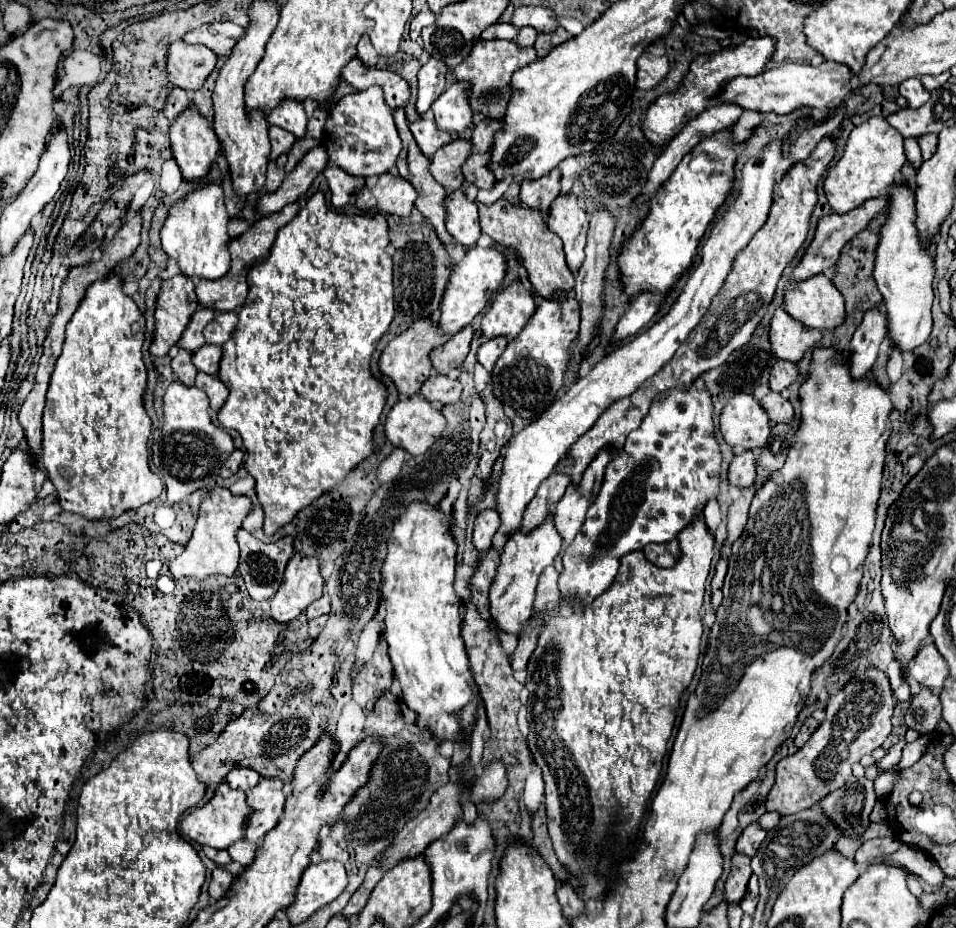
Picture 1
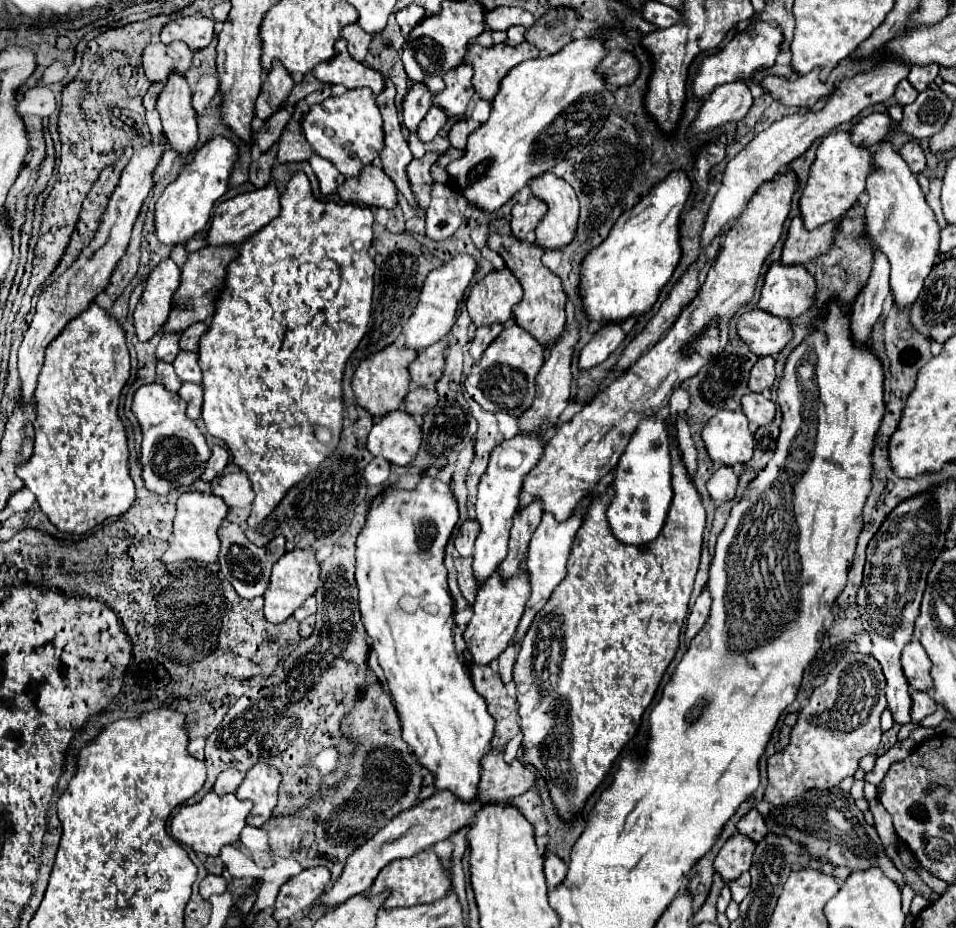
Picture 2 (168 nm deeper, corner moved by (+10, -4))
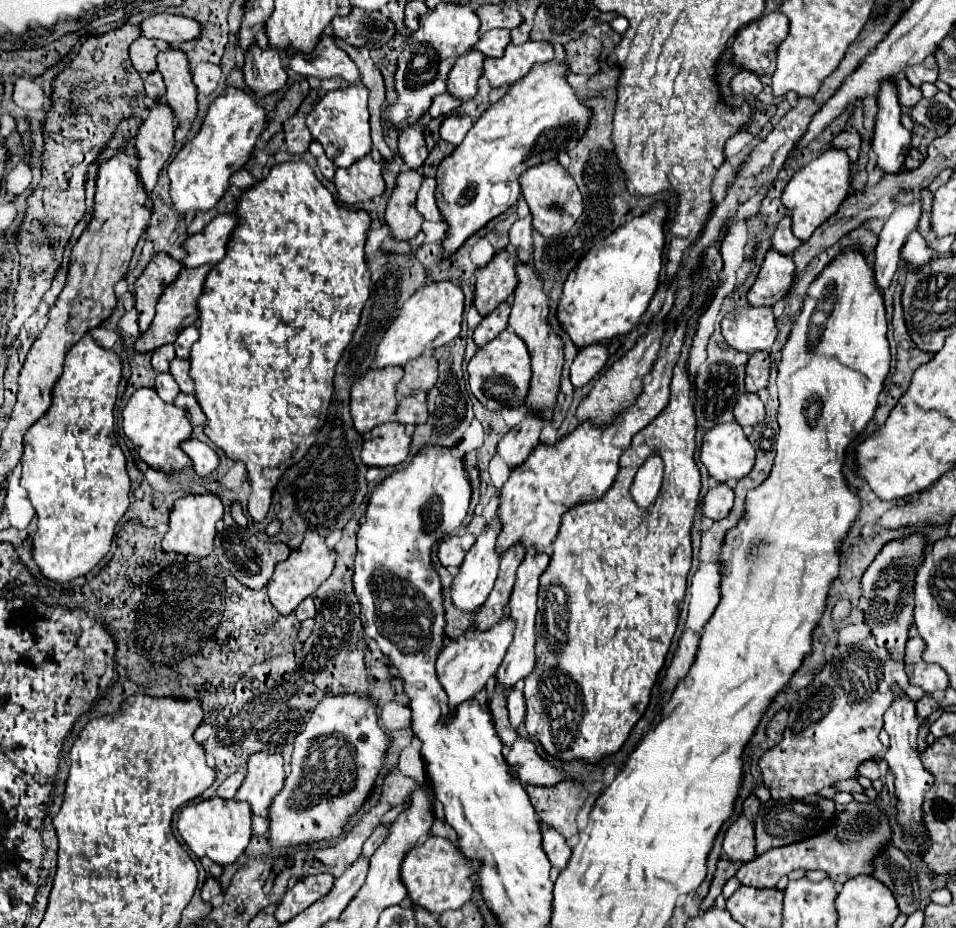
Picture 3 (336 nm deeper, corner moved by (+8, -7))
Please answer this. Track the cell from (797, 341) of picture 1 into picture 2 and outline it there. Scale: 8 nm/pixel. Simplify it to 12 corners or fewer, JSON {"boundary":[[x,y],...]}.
{"boundary":[[753,309],[737,335],[757,357],[791,341],[787,319]]}

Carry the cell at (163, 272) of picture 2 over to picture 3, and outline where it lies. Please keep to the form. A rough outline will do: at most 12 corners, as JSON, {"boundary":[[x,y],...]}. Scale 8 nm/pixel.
{"boundary":[[157,254],[135,282],[139,330],[155,316],[161,292],[179,276],[181,264]]}

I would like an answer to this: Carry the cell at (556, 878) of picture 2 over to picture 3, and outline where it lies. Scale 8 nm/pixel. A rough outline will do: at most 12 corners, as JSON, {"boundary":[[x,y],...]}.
{"boundary":[[543,828],[543,850],[563,870],[571,858],[567,840],[553,828]]}

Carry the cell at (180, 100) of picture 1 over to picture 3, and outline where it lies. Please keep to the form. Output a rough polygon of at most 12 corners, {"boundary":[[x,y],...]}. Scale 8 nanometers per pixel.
{"boundary":[[159,72],[145,74],[145,92],[151,100],[165,96]]}

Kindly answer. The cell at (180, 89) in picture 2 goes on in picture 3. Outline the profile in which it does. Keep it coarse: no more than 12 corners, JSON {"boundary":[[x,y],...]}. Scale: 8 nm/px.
{"boundary":[[181,50],[161,52],[165,102],[179,124],[195,122],[197,88]]}

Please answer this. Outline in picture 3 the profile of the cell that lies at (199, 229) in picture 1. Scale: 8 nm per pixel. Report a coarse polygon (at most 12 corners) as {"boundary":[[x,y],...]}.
{"boundary":[[241,90],[211,102],[169,164],[179,218],[209,212],[247,164],[265,110]]}

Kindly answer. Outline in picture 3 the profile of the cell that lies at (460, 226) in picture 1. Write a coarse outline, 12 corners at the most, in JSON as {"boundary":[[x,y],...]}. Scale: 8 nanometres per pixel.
{"boundary":[[425,178],[417,194],[417,210],[425,220],[443,222],[435,204],[435,180]]}

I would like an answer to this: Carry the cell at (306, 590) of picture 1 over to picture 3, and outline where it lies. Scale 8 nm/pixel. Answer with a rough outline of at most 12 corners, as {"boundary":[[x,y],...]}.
{"boundary":[[319,534],[277,564],[271,604],[289,616],[329,578],[335,552]]}

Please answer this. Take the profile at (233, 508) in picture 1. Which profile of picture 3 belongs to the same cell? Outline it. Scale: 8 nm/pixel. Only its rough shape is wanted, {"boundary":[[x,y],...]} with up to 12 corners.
{"boundary":[[217,494],[175,500],[165,552],[209,556],[223,518]]}

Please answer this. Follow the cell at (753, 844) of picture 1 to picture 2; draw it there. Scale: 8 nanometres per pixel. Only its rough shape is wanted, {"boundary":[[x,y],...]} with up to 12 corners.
{"boundary":[[751,809],[737,823],[737,831],[753,841],[767,835],[763,815]]}

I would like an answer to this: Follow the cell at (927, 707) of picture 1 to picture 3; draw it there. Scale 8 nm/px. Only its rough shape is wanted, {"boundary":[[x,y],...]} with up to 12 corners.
{"boundary":[[933,696],[917,700],[917,716],[923,720],[939,710]]}

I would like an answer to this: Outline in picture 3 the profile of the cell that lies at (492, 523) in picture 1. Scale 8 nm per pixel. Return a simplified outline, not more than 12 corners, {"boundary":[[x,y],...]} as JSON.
{"boundary":[[451,536],[439,546],[443,566],[461,566],[469,538]]}

